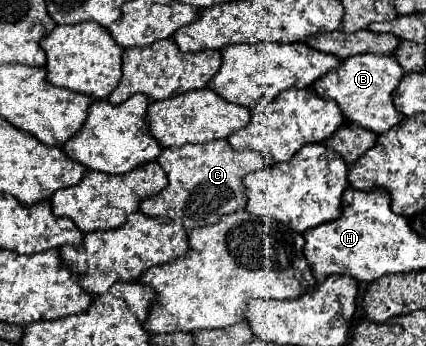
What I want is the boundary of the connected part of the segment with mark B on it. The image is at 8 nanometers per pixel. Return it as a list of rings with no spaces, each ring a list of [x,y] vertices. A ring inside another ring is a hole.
[[[355,54],[345,60],[341,60],[341,66],[337,70],[329,70],[329,74],[321,76],[317,82],[313,82],[313,90],[327,100],[335,100],[345,116],[345,120],[355,122],[359,126],[365,126],[377,134],[391,130],[403,114],[399,114],[393,106],[391,94],[399,86],[399,80],[403,78],[405,70],[393,62],[393,56],[383,54]]]

